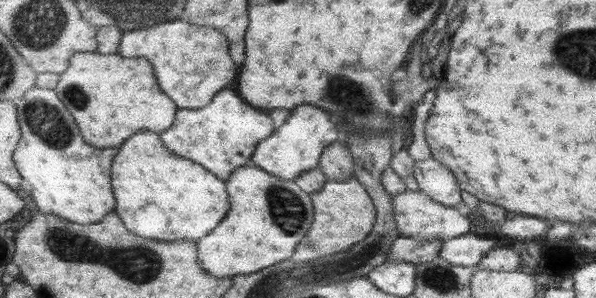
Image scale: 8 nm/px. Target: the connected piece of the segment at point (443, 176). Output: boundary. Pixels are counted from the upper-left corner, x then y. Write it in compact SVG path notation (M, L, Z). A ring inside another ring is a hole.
M429 158L415 164L414 176L420 191L445 206L462 207L459 182L445 164Z

